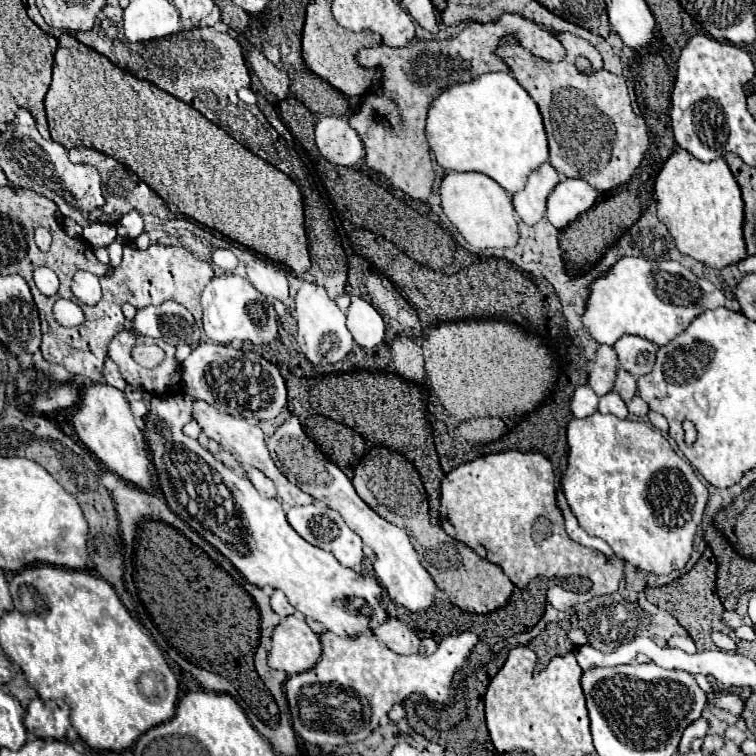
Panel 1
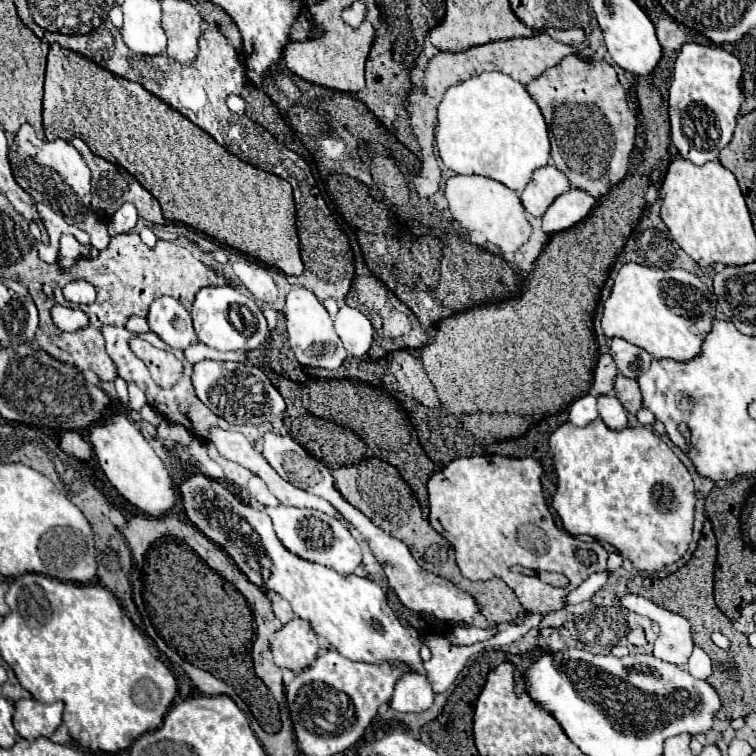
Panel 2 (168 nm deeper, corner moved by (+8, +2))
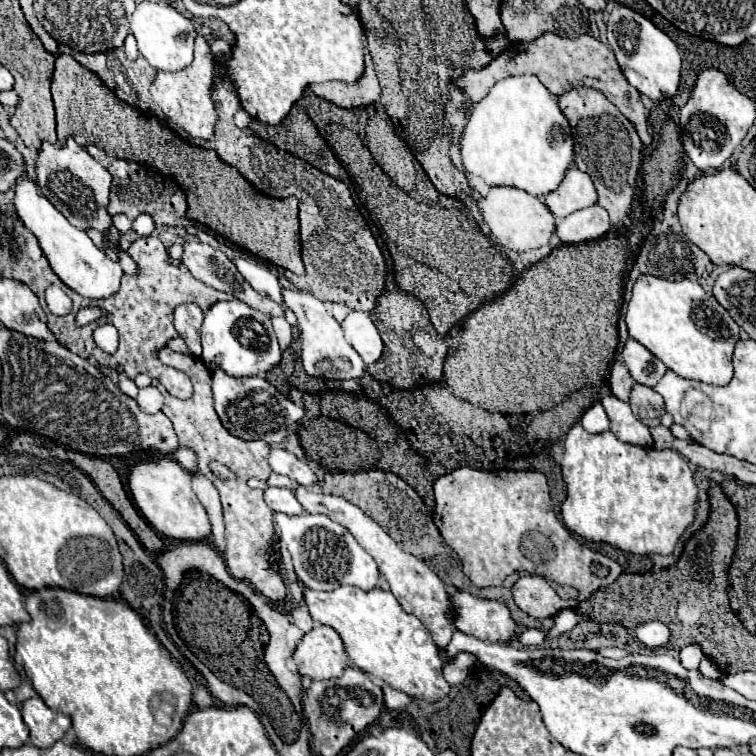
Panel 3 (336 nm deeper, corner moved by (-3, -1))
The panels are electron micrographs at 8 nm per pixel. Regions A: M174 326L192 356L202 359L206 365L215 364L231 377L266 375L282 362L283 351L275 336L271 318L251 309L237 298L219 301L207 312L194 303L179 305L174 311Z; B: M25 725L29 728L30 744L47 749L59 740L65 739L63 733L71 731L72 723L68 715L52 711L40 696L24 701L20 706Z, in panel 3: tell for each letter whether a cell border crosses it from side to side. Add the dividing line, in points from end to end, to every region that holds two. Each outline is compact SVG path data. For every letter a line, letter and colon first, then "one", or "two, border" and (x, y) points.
A: two, border (204, 312), (199, 330), (200, 357)
B: one

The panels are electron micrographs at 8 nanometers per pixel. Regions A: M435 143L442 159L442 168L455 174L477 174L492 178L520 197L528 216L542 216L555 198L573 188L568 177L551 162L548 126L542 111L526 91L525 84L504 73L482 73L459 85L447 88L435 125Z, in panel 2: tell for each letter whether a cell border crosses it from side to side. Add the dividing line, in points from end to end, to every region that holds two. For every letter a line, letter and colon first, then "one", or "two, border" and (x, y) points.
A: two, border (550, 162), (538, 167), (518, 194)

